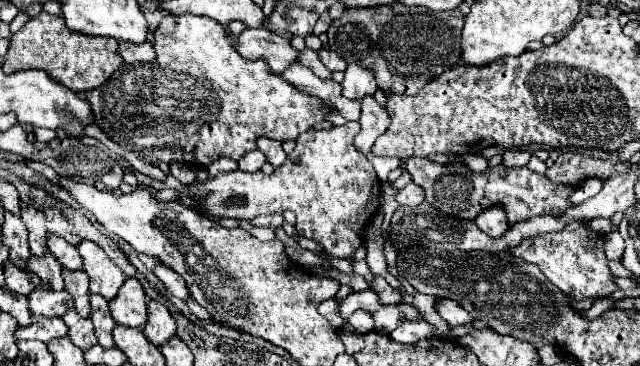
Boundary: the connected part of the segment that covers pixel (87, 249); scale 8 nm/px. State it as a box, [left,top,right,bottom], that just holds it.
[79,241,125,301]

